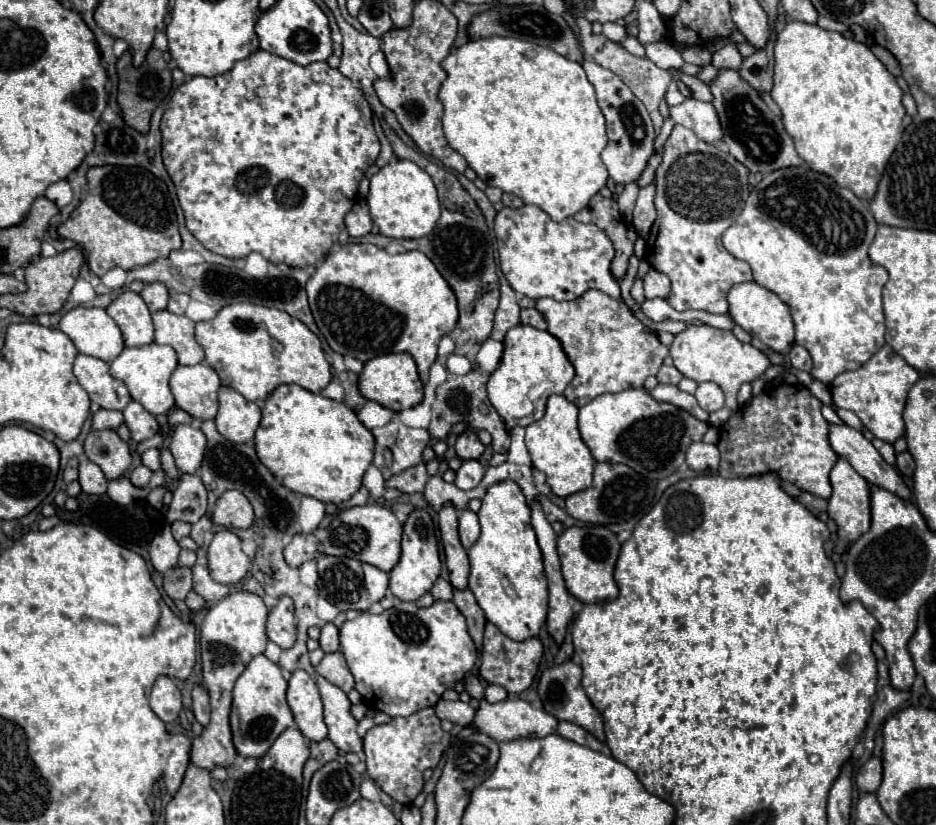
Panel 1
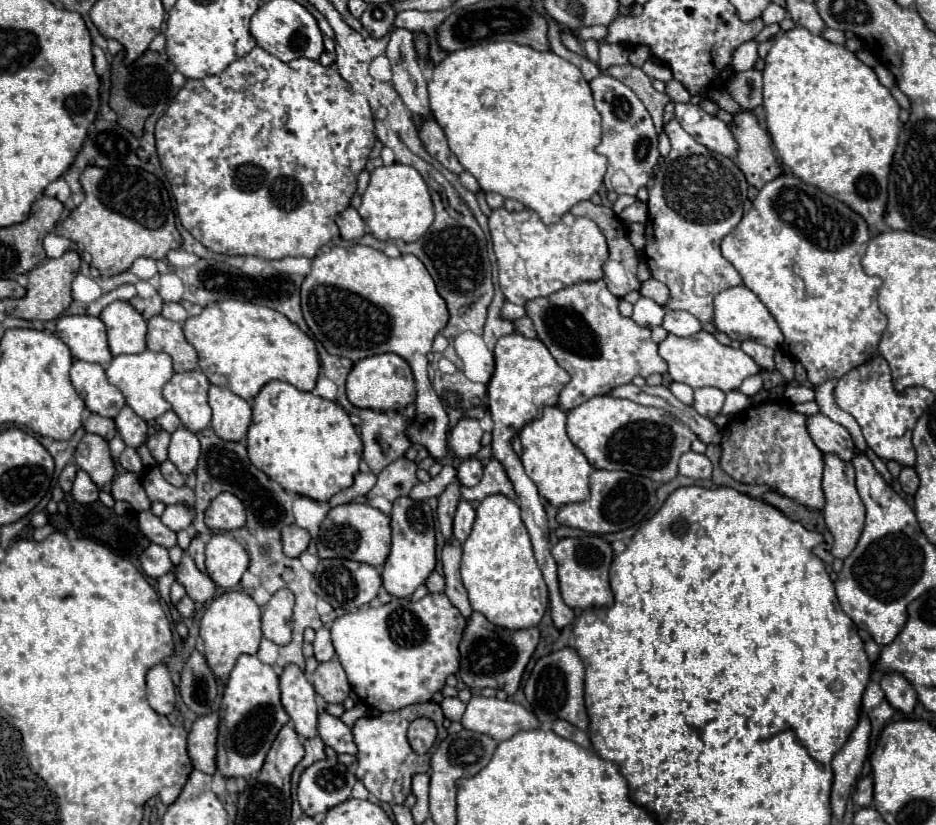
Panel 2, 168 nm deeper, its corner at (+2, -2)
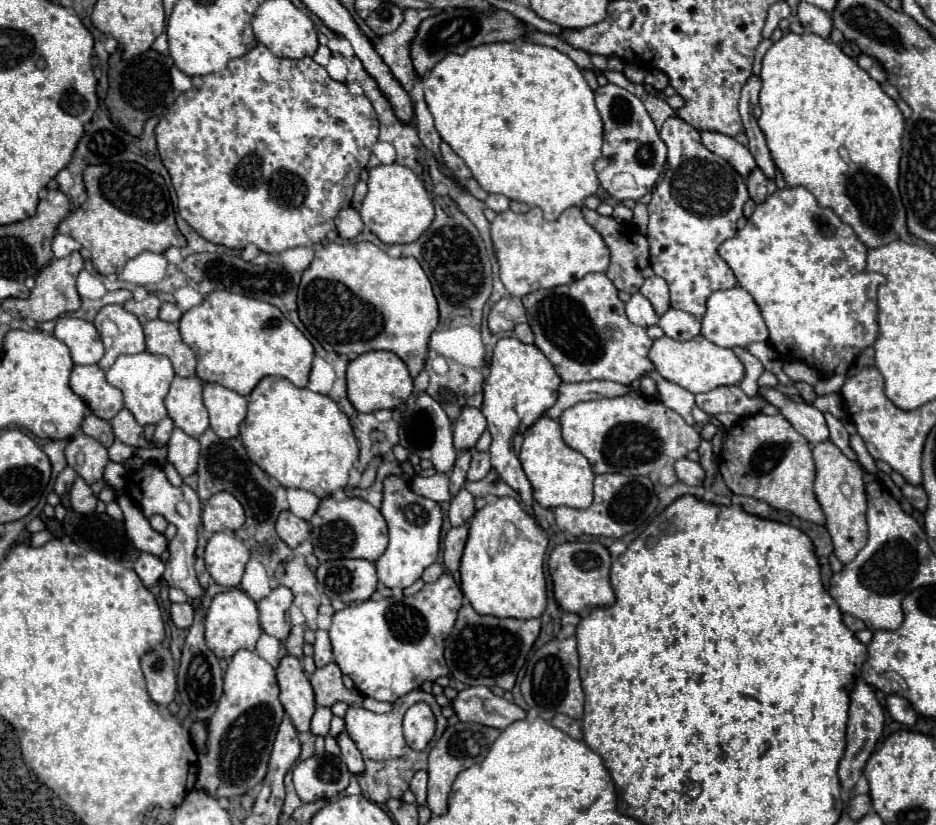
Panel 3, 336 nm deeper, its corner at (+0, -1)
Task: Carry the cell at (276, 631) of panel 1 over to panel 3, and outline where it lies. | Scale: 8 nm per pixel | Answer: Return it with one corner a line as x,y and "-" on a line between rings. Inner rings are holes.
285,586
275,588
267,598
263,598
257,604
263,632
283,642
291,632
291,624
287,620
287,610
291,604
293,604
293,592

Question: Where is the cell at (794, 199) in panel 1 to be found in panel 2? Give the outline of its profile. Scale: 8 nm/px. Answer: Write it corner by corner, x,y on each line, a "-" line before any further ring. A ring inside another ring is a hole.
785,171
759,191
749,213
745,213
741,223
721,241
723,257
739,271
743,285
749,287
775,317
785,337
781,351
785,349
805,367
807,379
813,385
839,379
863,365
865,359
877,351
877,343
887,327
887,317
877,307
881,279
867,275
861,267
869,239
869,227
859,213

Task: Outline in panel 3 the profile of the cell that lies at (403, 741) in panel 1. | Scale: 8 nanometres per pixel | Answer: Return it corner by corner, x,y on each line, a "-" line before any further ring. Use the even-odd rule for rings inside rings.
417,690
417,692
411,692
409,696
403,696
401,700
397,700
389,714
375,714
375,712
369,712
369,710
361,708
361,706
351,706
345,714
345,728
347,728
347,734
351,736
351,740
361,750
363,760
365,760
365,770
361,774
355,774
363,794
375,804
385,804
391,798
401,798
403,796
403,792
409,788
409,782
411,782
415,772
427,770
427,756
429,756
432,746
435,745
435,740
440,738
443,730
447,728
447,720
443,718
441,708
435,702
435,698
427,692
423,692
423,690
-
417,700
427,700
427,704
431,706
436,719
435,738
423,752
415,752
407,746
405,738
403,738
403,726
401,726
407,708
411,708

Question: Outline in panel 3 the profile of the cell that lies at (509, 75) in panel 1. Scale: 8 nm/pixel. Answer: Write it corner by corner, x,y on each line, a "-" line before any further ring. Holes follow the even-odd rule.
527,40
495,42
469,48
465,54
445,56
421,82
439,136
463,158
483,190
539,206
549,222
597,192
599,178
593,166
601,156
603,122
595,108
593,90
569,56

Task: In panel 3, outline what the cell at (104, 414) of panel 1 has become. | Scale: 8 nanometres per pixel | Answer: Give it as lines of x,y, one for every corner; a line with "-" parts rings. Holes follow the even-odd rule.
87,414
87,416
85,416
85,420
83,420
83,424
81,424
81,430
83,430
87,436
99,440
105,448
109,448
109,446
113,444
113,440
115,440
115,434
113,434
113,430
111,430
111,424
109,424
107,420
101,420
101,418
95,416
95,414

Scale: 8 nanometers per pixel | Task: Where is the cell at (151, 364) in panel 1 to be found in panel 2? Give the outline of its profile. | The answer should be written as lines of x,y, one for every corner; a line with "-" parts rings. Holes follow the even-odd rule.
143,351
143,353
137,353
137,355
119,355
107,367
109,383
115,385
123,393
127,405
143,421
157,419
159,415
163,415
165,411
171,409
171,405
161,395
161,389
171,379
171,375
173,375
171,357
167,353
153,353
153,351

